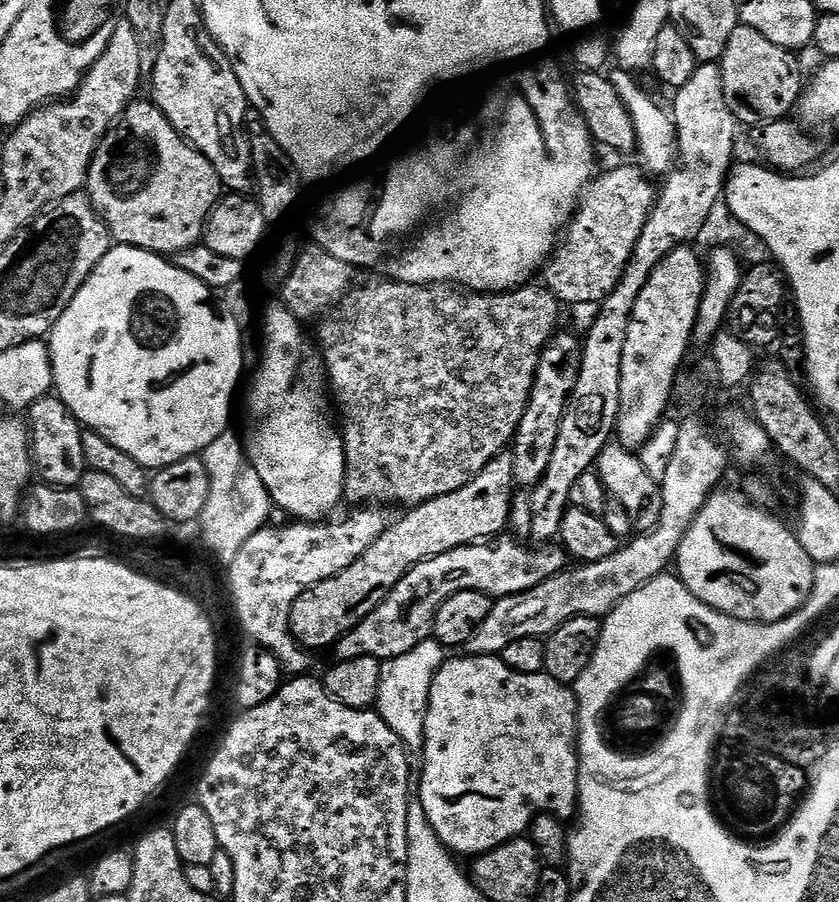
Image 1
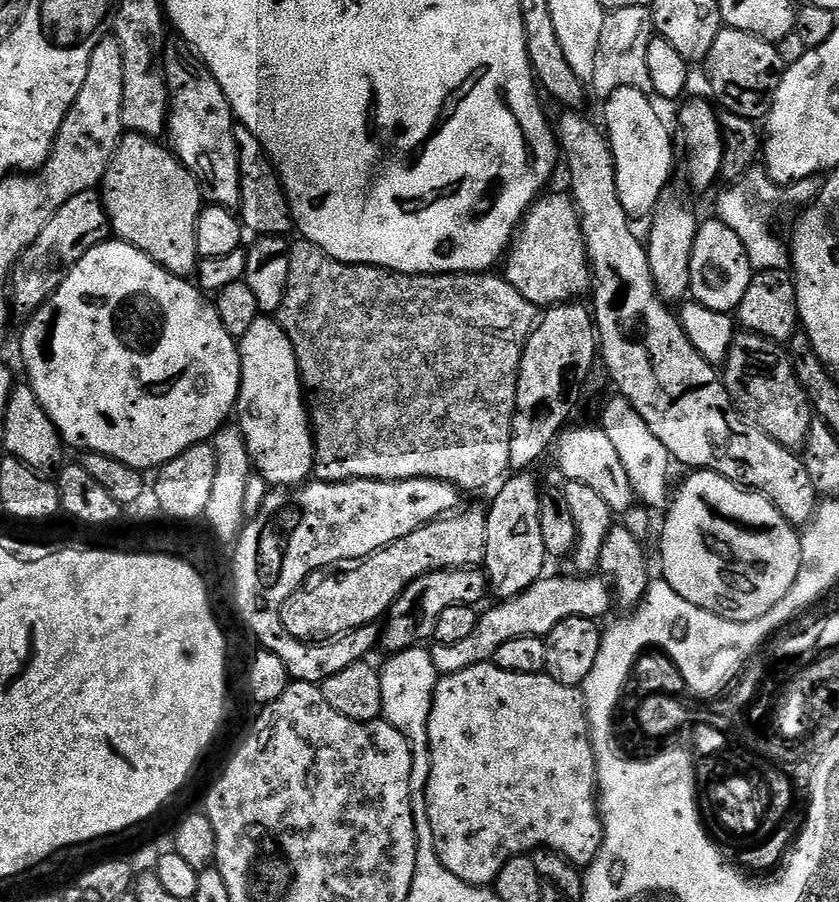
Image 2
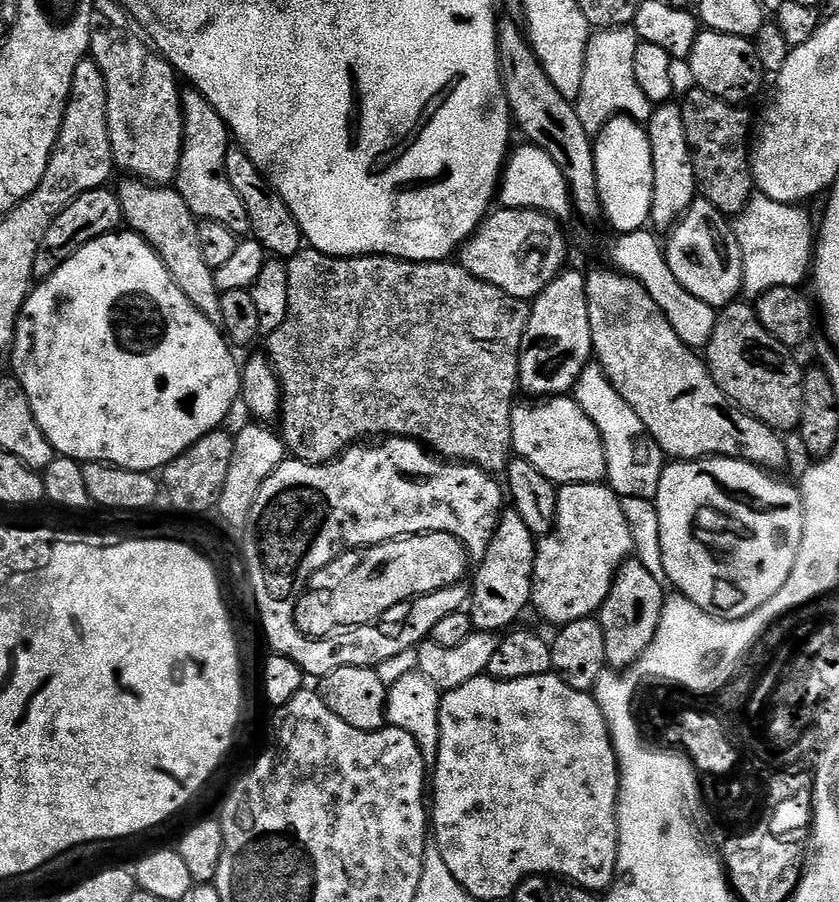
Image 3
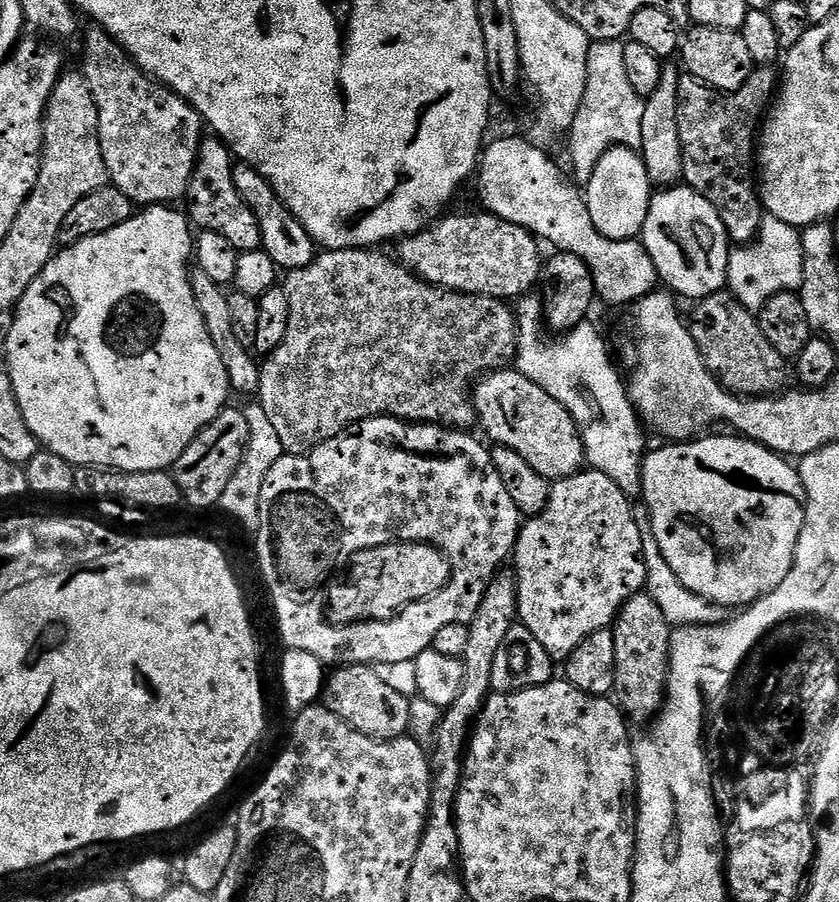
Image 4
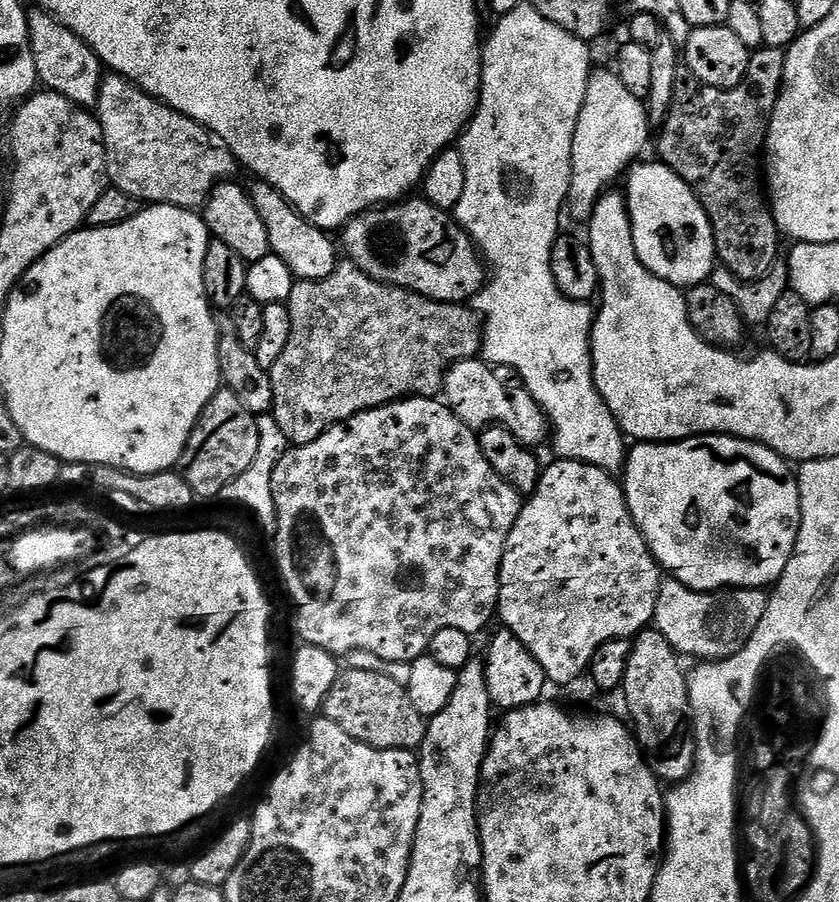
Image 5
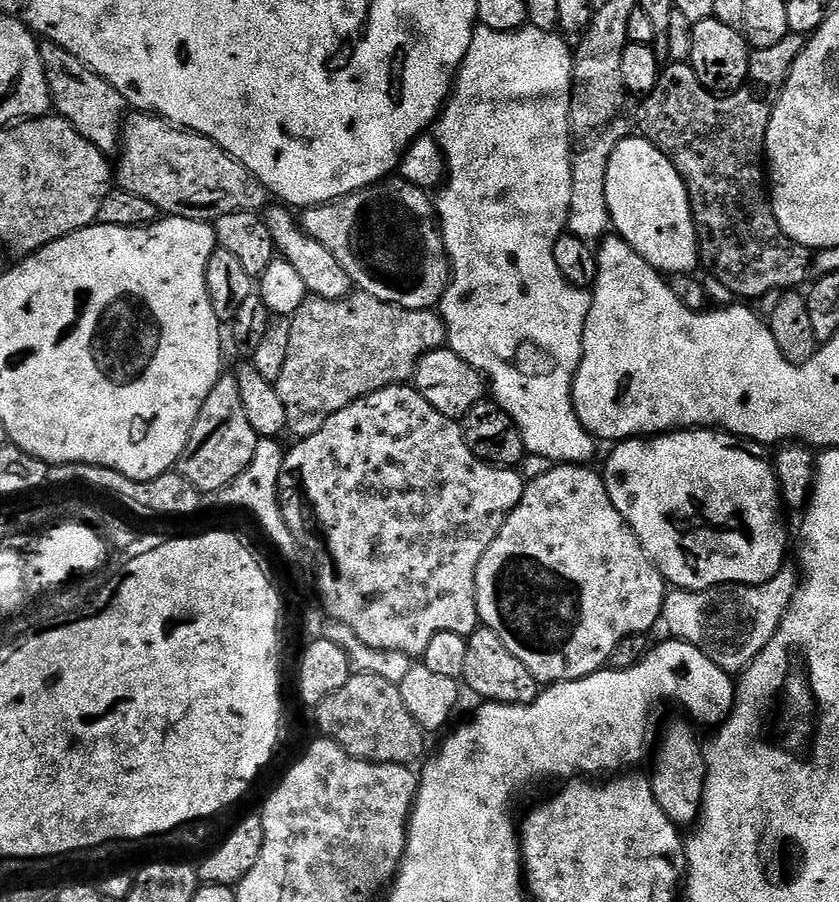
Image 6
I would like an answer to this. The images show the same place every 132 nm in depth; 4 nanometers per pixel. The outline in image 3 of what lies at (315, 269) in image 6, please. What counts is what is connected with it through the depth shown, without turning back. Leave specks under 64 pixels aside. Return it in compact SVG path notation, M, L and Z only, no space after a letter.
M229 147L224 172L228 176L230 186L234 186L238 198L242 198L242 202L246 206L251 235L264 247L265 253L276 258L291 258L298 255L302 247L302 233L294 214L290 214L290 210L282 202L282 198L268 185L268 181L256 169L254 162L250 162L250 158L244 153L243 148Z

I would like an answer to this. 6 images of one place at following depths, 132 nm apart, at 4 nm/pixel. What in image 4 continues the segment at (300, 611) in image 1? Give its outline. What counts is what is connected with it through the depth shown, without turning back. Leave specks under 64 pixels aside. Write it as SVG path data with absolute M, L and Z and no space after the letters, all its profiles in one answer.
M383 544L380 548L371 549L371 556L372 560L359 561L361 564L358 570L353 572L350 584L333 583L327 589L326 616L333 624L356 626L369 620L391 620L403 608L411 608L427 601L429 596L443 593L452 578L448 557L437 550L433 544Z

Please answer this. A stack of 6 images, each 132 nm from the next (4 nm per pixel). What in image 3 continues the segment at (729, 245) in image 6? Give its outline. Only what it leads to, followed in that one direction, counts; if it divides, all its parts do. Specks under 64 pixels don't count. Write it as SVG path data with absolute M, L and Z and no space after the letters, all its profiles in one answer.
M693 87L682 99L682 122L686 126L686 142L692 151L696 187L699 195L709 200L719 212L729 218L735 218L747 206L748 200L754 195L752 179L752 161L750 159L750 124L748 128L747 107L727 104L716 96Z

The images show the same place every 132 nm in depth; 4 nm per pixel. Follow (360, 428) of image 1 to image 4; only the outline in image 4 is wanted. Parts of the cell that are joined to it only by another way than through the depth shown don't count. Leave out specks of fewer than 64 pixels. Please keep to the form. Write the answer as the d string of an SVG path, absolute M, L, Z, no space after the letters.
M359 248L324 250L314 262L310 262L310 266L287 273L288 281L283 281L282 287L290 298L290 326L286 326L286 338L282 338L282 346L275 348L260 364L258 403L266 410L287 455L306 456L312 449L334 438L351 424L375 416L392 416L396 420L407 420L414 424L438 424L441 428L471 429L471 424L473 427L477 423L476 408L472 404L474 385L489 372L507 369L516 359L516 313L505 301L496 300L492 296L451 292L428 284L404 267L399 259L392 257L391 260L380 252L383 251Z

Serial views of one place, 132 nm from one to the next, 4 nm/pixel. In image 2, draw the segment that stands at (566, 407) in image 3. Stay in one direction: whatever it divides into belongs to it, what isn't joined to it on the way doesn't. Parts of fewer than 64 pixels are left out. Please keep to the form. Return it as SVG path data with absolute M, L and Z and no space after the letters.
M593 426L593 428L572 428L560 433L556 437L554 445L554 457L556 464L560 467L560 472L568 482L582 482L590 486L610 506L613 514L623 514L630 510L637 503L634 494L634 486L630 486L630 477L626 474L626 466L618 458L618 449L614 447L614 442L606 438L603 428Z

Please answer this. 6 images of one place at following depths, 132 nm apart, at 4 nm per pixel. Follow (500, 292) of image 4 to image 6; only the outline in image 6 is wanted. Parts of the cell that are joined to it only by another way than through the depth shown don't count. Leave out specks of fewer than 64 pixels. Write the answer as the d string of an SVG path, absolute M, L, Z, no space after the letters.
M401 178L382 180L340 200L303 209L302 223L310 238L322 242L322 246L338 258L342 270L350 274L353 285L359 291L406 310L435 309L439 305L448 285L450 265L438 227L436 205L433 197L423 188Z

